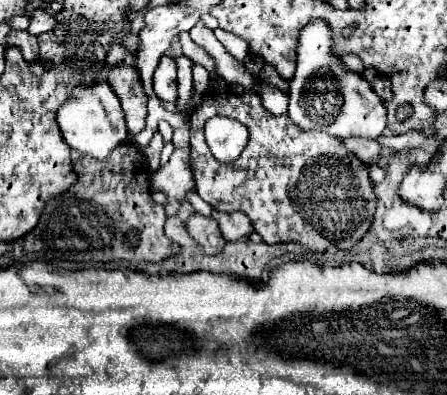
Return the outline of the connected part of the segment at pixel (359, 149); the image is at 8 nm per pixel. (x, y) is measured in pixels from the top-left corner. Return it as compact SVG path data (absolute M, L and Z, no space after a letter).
M339 138L345 148L355 154L357 158L361 158L363 162L369 162L373 158L379 158L381 146L375 140L365 140L365 138Z

